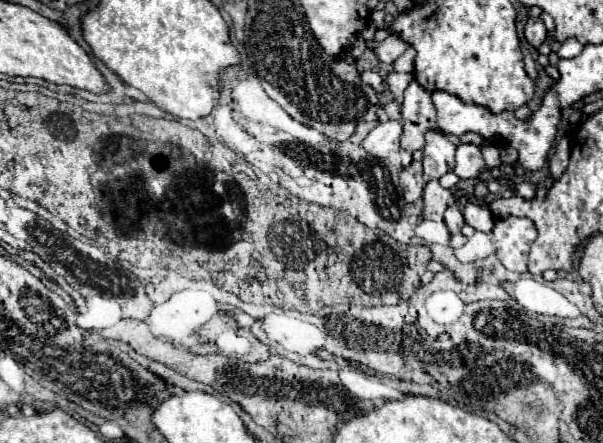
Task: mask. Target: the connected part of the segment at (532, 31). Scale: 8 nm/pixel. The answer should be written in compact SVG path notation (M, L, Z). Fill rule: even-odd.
M530 17L528 23L526 23L526 27L524 27L524 37L526 37L526 41L528 41L532 47L540 47L540 45L544 43L546 35L548 35L548 31L546 31L542 19L540 19L540 17L538 17L538 19Z

